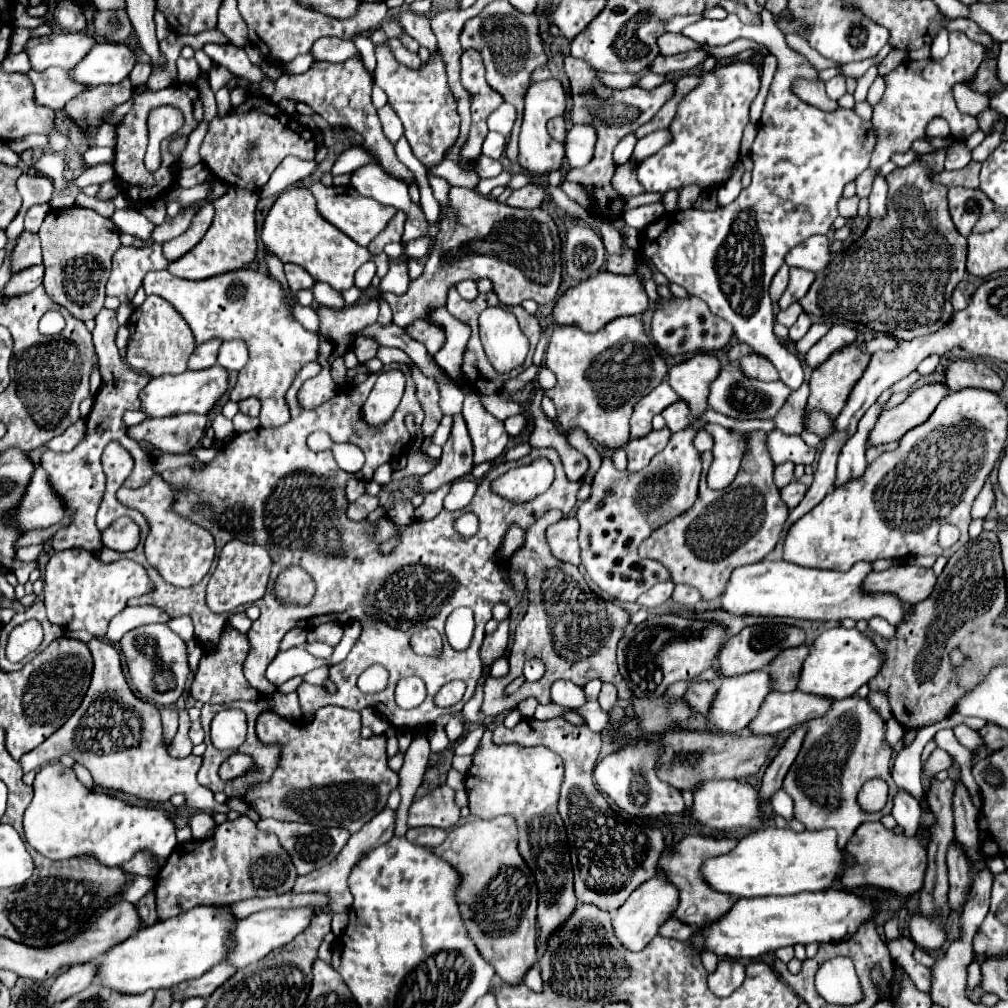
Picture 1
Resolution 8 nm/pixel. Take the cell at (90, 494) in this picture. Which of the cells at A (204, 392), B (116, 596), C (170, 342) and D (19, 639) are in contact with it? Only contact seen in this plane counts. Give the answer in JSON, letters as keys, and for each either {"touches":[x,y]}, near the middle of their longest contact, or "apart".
{"A":{"touches":[140,391]},"B":{"touches":[74,547]},"C":{"touches":[137,370]},"D":"apart"}

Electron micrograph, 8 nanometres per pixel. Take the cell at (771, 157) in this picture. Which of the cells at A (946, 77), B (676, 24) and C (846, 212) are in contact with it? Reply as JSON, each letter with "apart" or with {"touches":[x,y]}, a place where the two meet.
{"A":{"touches":[876,143]},"B":{"touches":[688,24]},"C":{"touches":[837,207]}}

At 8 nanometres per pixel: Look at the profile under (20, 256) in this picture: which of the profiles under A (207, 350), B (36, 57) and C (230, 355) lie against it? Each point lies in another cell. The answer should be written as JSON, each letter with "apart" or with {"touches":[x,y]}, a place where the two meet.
{"A":"apart","B":"apart","C":"apart"}

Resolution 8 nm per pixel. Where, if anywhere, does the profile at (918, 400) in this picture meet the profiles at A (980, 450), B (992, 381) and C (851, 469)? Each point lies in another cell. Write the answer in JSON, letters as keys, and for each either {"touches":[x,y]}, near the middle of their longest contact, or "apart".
{"A":{"touches":[926,419]},"B":{"touches":[945,386]},"C":{"touches":[872,427]}}

